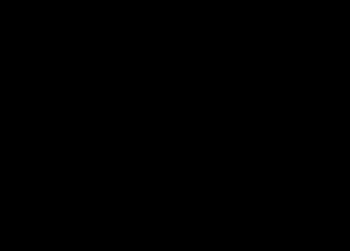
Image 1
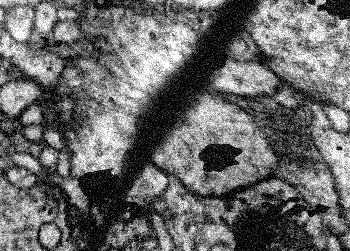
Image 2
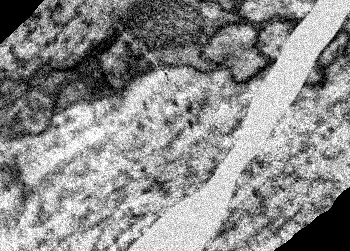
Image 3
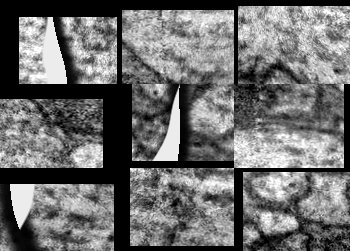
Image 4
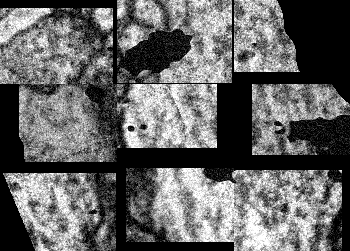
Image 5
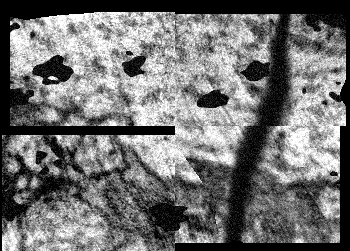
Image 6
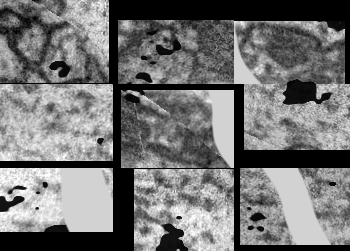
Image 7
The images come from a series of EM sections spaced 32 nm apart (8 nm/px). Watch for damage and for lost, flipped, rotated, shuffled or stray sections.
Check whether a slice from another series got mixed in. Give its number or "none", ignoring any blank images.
2

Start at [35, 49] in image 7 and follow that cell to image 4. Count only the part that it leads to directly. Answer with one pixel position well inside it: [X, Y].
[284, 178]

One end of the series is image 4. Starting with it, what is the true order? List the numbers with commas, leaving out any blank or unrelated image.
4, 3, 5, 6, 7

